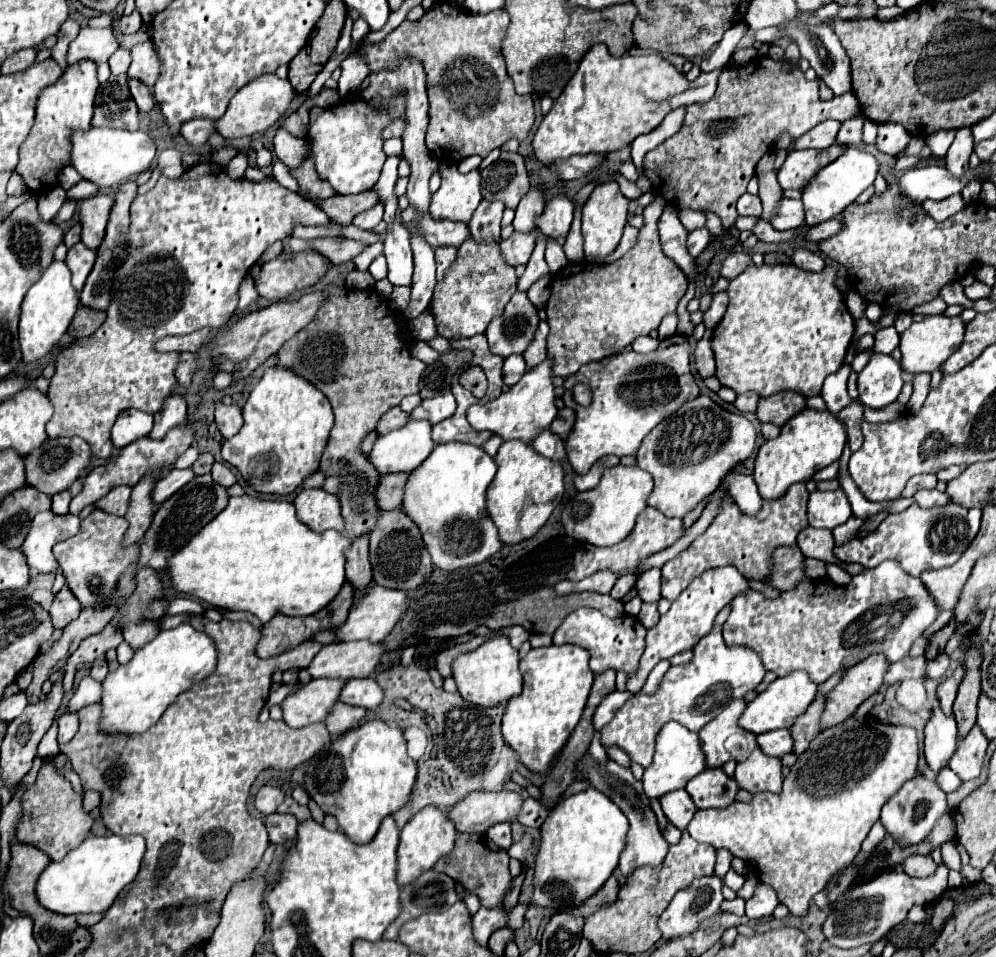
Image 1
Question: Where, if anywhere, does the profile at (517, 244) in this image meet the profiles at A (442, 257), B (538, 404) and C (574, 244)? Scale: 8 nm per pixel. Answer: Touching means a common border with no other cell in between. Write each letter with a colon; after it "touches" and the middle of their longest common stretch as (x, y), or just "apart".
A: apart
B: apart
C: apart

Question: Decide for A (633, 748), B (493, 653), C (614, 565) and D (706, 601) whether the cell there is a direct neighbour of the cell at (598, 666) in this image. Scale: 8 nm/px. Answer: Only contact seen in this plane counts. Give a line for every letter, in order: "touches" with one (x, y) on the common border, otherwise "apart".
A: apart
B: apart
C: apart
D: touches (641, 655)

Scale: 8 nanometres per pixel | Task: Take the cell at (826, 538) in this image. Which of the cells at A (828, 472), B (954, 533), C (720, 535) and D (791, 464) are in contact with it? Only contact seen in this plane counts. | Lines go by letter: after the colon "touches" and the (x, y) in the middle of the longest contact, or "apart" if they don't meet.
A: apart
B: touches (837, 557)
C: touches (799, 533)
D: apart

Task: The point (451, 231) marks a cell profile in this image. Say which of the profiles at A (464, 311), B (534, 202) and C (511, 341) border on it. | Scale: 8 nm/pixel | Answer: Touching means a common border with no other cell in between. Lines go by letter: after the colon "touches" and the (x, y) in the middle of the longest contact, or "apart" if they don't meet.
A: touches (464, 242)
B: apart
C: apart

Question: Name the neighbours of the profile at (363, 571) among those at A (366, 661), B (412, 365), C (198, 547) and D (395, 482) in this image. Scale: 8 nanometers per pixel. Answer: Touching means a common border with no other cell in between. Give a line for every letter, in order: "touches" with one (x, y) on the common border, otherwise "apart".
A: apart
B: touches (360, 536)
C: touches (345, 560)
D: apart

